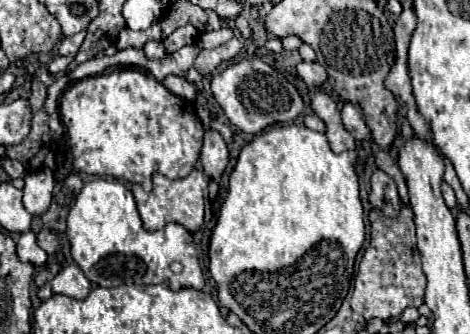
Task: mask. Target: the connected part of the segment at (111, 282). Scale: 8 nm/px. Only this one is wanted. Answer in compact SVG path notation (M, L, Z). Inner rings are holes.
M96 178L92 182L84 184L80 194L76 196L76 204L70 210L66 222L68 222L66 236L70 240L72 258L80 266L80 270L86 274L86 278L96 286L106 286L106 288L114 288L120 284L144 286L144 284L160 284L160 282L168 280L172 290L180 290L180 288L202 290L204 288L204 274L202 274L202 268L198 262L198 252L196 252L190 232L184 226L174 224L174 222L166 224L162 230L156 230L156 232L144 230L132 192L118 180ZM174 260L184 266L184 270L180 274L174 274L170 270L170 262L174 262Z

